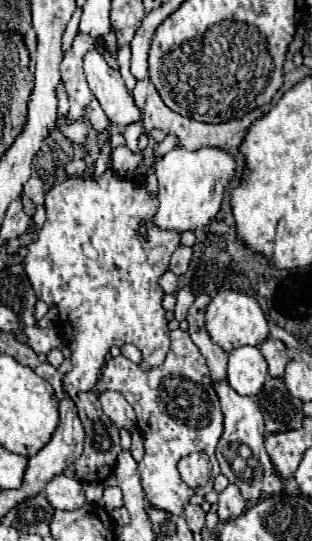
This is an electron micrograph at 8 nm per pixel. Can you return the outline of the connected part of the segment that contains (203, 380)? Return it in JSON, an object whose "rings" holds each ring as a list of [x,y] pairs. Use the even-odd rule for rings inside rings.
{"rings":[[[174,330],[170,334],[172,346],[162,366],[152,368],[148,372],[140,370],[138,364],[130,362],[122,354],[110,358],[102,370],[102,378],[96,384],[96,392],[116,390],[120,392],[128,404],[136,410],[138,428],[144,436],[144,458],[138,462],[138,472],[142,478],[142,488],[146,500],[160,510],[168,510],[172,514],[182,514],[184,504],[194,494],[208,494],[214,486],[214,478],[220,474],[220,466],[216,462],[214,450],[222,434],[222,410],[212,386],[206,358],[200,354],[198,346],[190,340],[188,332]],[[190,452],[206,452],[212,460],[212,478],[202,488],[188,488],[178,474],[178,460],[188,456]]]}

